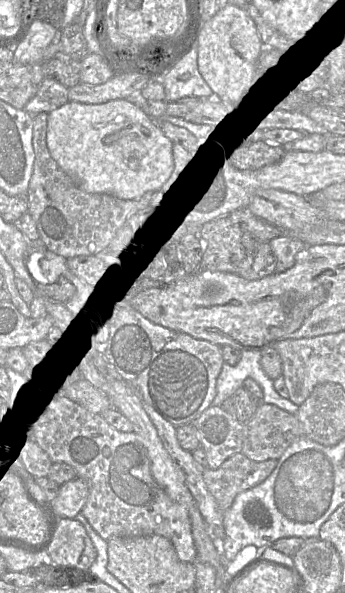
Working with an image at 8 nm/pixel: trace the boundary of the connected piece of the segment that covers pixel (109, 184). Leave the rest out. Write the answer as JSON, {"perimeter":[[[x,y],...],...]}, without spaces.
{"perimeter":[[[127,99],[102,104],[67,102],[48,113],[47,147],[58,166],[88,193],[107,194],[123,200],[136,200],[158,189],[172,169],[173,143],[164,135],[158,123]]]}

